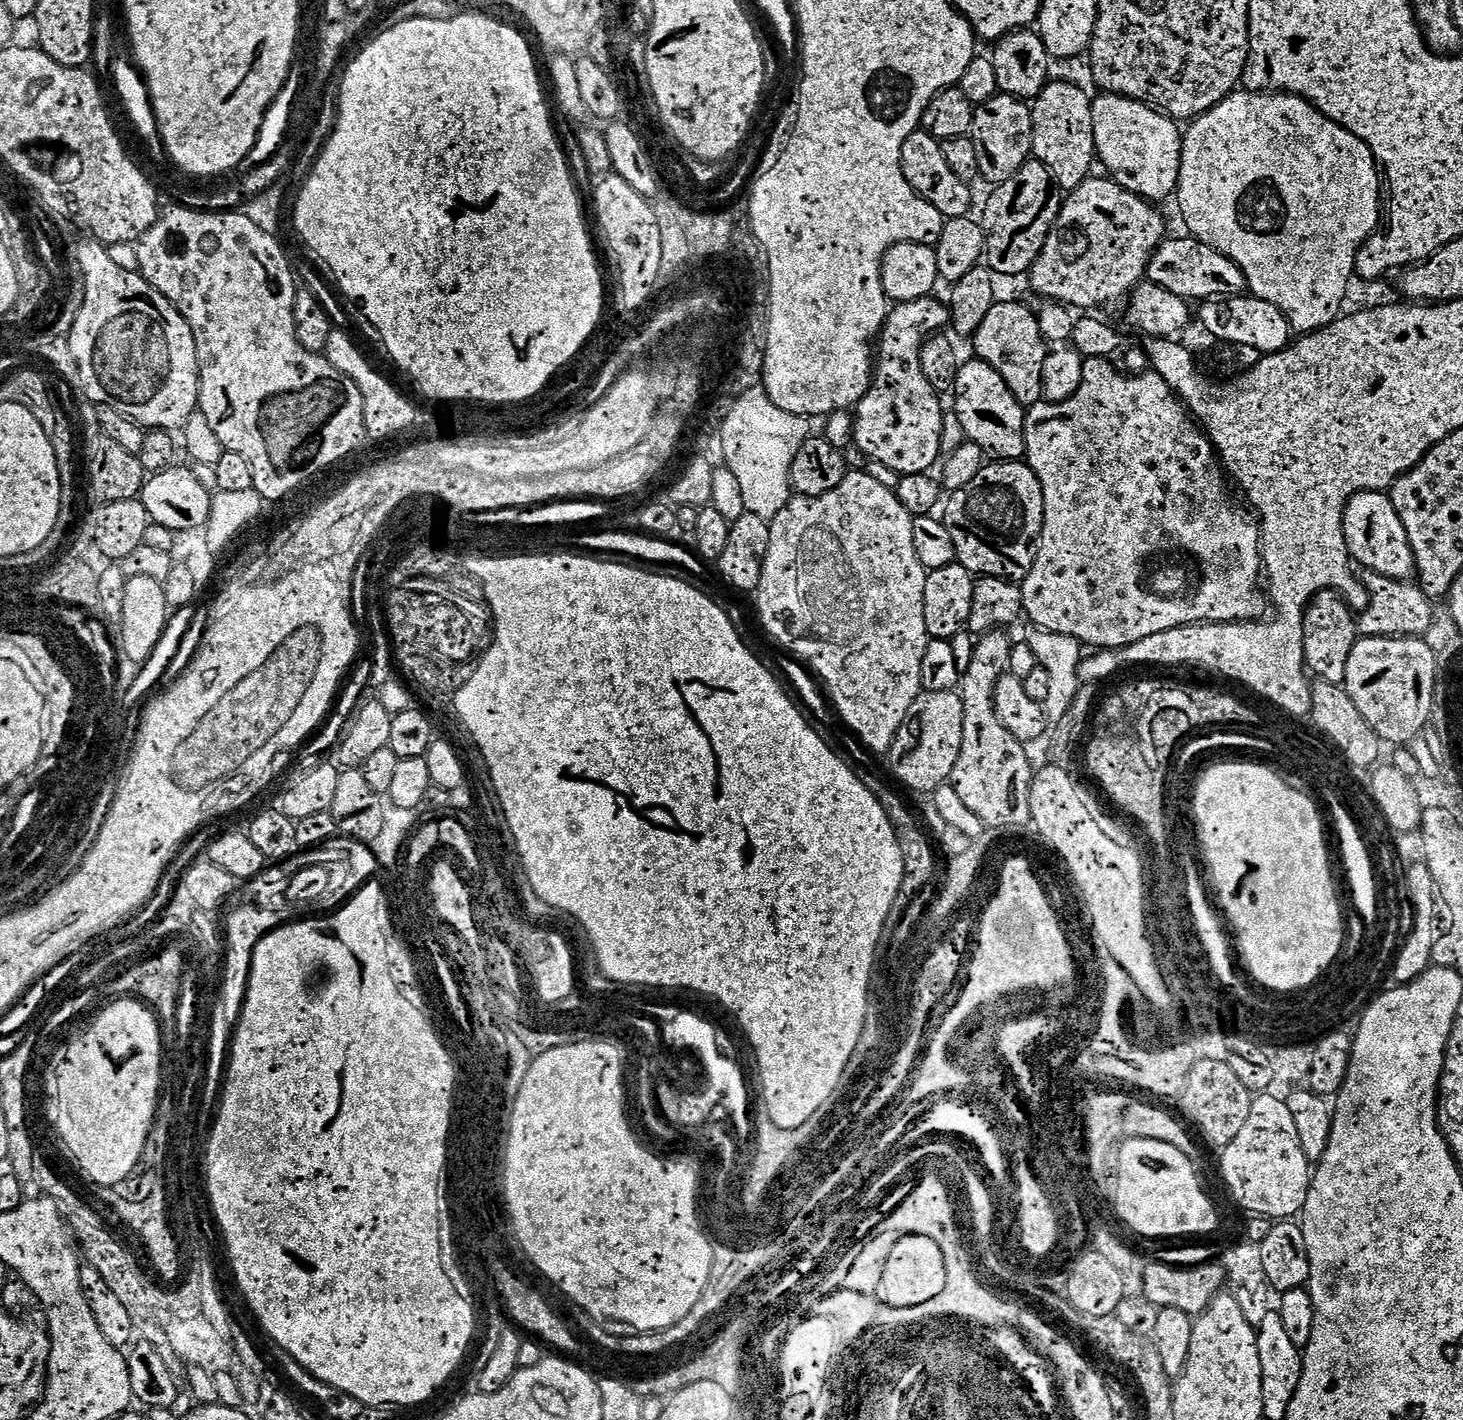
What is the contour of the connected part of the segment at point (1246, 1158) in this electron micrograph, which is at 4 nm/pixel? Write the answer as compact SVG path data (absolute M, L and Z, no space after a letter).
M1260 1094L1253 1099L1250 1118L1246 1118L1238 1138L1219 1153L1220 1172L1225 1186L1245 1208L1245 1213L1268 1216L1274 1222L1288 1222L1303 1213L1314 1172L1306 1154L1302 1154L1302 1141L1294 1127L1287 1099L1280 1097L1279 1100L1272 1095Z

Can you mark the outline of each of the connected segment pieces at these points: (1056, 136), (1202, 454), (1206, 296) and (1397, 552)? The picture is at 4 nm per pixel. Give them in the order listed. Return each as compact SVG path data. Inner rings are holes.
M1064 81L1050 82L1031 101L1032 110L1032 156L1050 170L1057 185L1065 193L1075 190L1093 175L1092 160L1097 159L1093 97L1087 96L1074 85Z
M1085 359L1084 369L1082 370L1082 382L1078 386L1078 390L1074 391L1073 396L1066 401L1058 401L1056 403L1041 402L1027 409L1024 418L1024 451L1026 453L1026 462L1034 470L1034 474L1038 478L1038 482L1044 491L1044 529L1040 535L1040 542L1036 545L1036 557L1034 558L1034 566L1030 570L1030 574L1022 581L1023 589L1023 615L1029 616L1031 623L1038 628L1045 628L1054 634L1066 634L1070 638L1080 641L1081 645L1087 646L1092 650L1115 650L1117 648L1125 648L1134 642L1142 642L1142 638L1150 638L1154 634L1162 634L1166 630L1174 630L1181 628L1187 624L1238 624L1246 620L1259 620L1265 615L1264 604L1266 608L1266 596L1262 591L1262 537L1260 534L1260 526L1257 517L1243 503L1236 504L1236 500L1232 497L1233 489L1230 487L1229 477L1226 475L1218 457L1215 448L1212 446L1211 440L1202 431L1199 423L1190 415L1183 400L1177 396L1175 390L1167 384L1157 372L1147 370L1139 375L1125 374L1117 365L1112 365L1111 359L1106 360L1089 360ZM1171 548L1181 548L1184 552L1192 555L1192 560L1196 563L1196 568L1200 571L1200 581L1187 594L1179 596L1159 596L1157 592L1153 592L1151 587L1146 586L1144 576L1144 563L1151 556L1156 556L1159 552L1168 552Z
M1189 236L1167 237L1156 248L1148 264L1146 278L1149 283L1162 286L1189 302L1205 302L1241 295L1247 289L1247 280L1233 260L1219 254L1213 247Z
M1359 492L1348 499L1344 511L1344 533L1348 554L1357 565L1386 578L1411 581L1416 576L1416 559L1406 536L1406 526L1394 510L1391 495L1384 492Z

